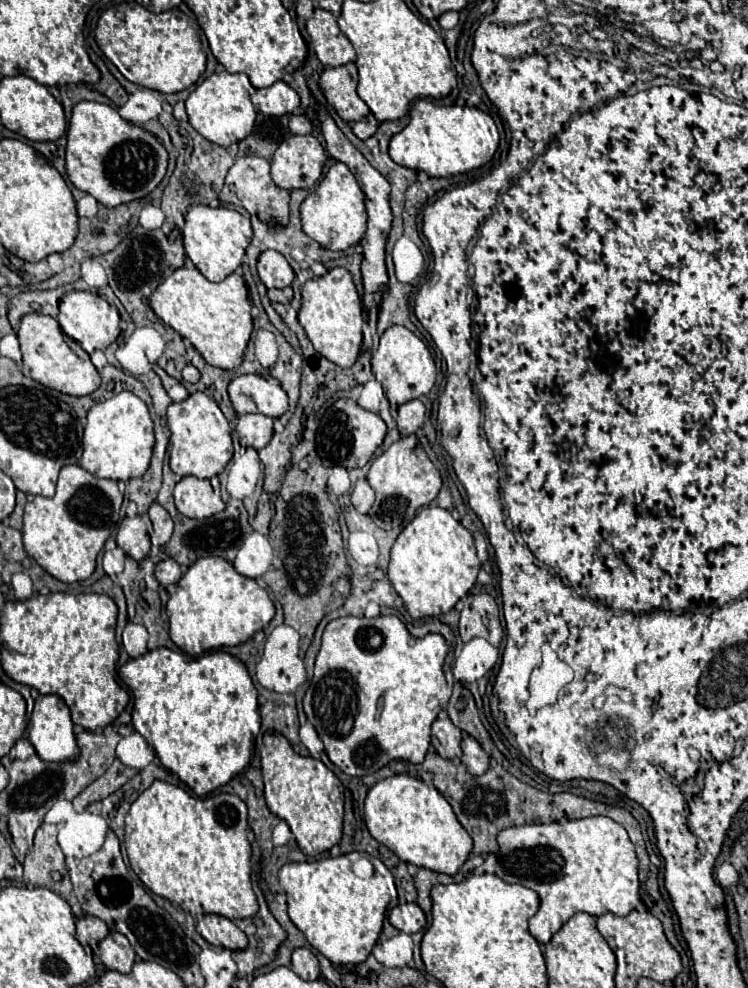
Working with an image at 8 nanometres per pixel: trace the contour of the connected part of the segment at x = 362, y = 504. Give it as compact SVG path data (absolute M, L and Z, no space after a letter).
M366 478L358 480L352 492L352 504L360 514L368 514L370 506L374 504L374 490L370 488L370 484L366 482Z

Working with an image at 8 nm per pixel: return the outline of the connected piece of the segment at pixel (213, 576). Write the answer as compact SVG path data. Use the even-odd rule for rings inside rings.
M206 556L204 560L196 560L180 582L170 588L166 614L172 642L182 652L198 656L214 648L238 646L258 630L264 630L274 618L274 604L256 580L240 576L224 558Z

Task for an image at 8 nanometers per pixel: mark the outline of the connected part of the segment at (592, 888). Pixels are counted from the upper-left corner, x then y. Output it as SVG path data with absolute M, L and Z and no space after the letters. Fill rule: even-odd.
M592 816L592 818L580 818L580 820L566 820L566 818L562 818L560 822L552 822L552 824L512 826L512 828L506 828L504 832L500 832L496 840L498 840L498 846L500 846L500 860L498 860L498 866L496 866L496 876L502 878L508 884L522 884L522 886L534 890L540 896L540 910L530 918L530 934L540 944L550 942L550 938L562 928L562 924L566 924L576 912L586 912L590 916L602 916L604 912L612 912L616 916L626 916L640 902L640 894L638 894L638 858L636 858L636 852L634 852L634 844L630 842L626 830L620 824L616 824L614 820L606 818L606 816Z

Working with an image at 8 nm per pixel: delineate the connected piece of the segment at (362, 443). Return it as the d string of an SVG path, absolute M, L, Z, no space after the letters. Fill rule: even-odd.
M348 398L336 400L322 416L322 422L316 432L316 450L324 466L344 466L344 468L362 468L374 454L374 450L384 442L386 424L384 420L360 408Z

